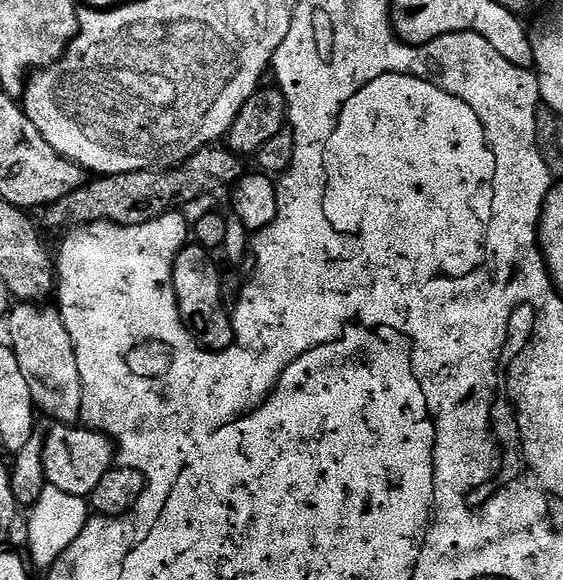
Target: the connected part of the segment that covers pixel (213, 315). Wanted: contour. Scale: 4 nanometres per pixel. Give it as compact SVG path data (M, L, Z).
M187 244L173 261L173 291L186 330L206 350L226 350L234 340L230 307L221 295L222 271L213 263L214 255L196 244Z

